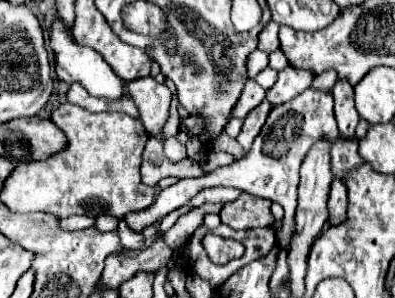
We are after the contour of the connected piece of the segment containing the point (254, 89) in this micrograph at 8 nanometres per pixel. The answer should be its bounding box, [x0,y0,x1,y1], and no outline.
[232,80,266,118]

